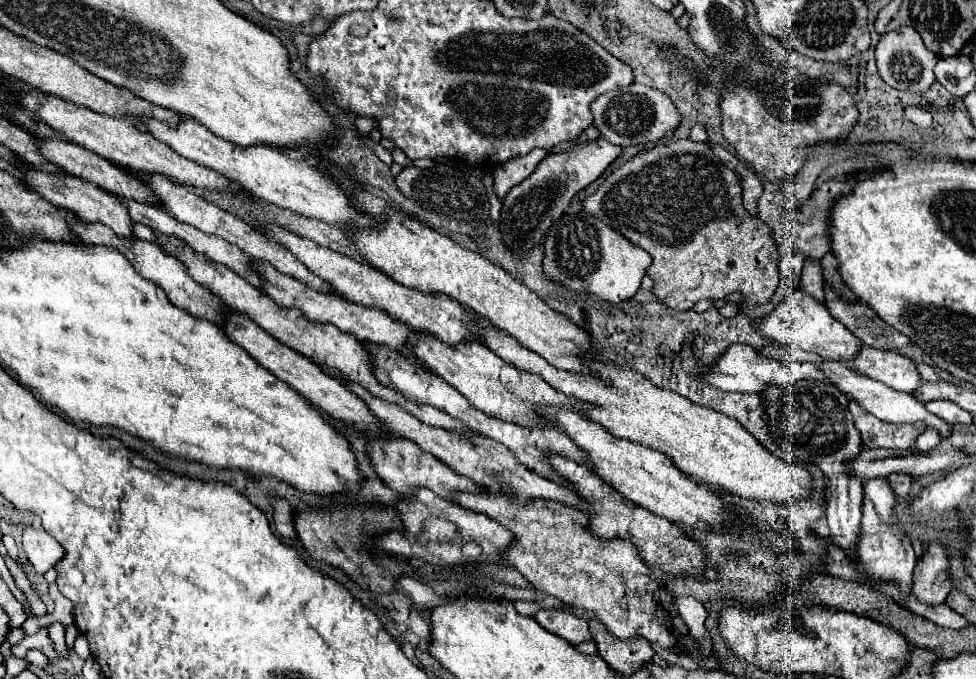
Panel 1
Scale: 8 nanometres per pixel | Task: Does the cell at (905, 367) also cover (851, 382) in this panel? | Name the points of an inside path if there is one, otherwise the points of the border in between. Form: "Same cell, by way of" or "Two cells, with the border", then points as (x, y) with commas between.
Two cells, with the border (852, 365), (856, 373), (870, 377), (870, 379), (875, 379), (892, 389), (914, 394)

